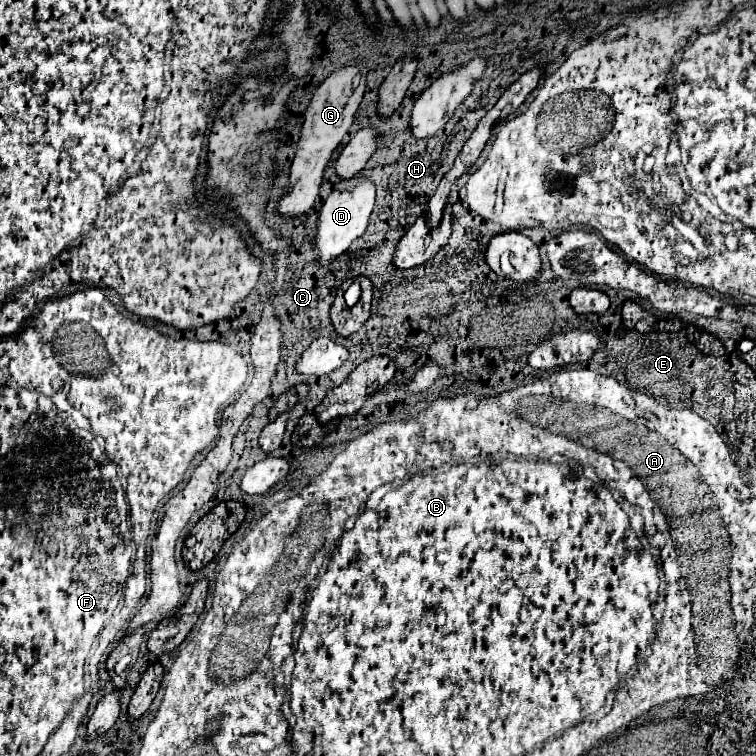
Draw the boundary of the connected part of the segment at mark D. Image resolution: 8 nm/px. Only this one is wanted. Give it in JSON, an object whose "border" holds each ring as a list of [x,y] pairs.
{"border":[[[361,179],[361,183],[353,189],[353,191],[333,191],[321,205],[319,211],[319,223],[317,223],[317,231],[315,231],[315,251],[317,251],[317,263],[321,267],[329,267],[339,255],[343,255],[349,245],[361,237],[367,229],[367,221],[369,215],[373,211],[373,203],[375,203],[375,185],[371,185],[371,181]]]}

